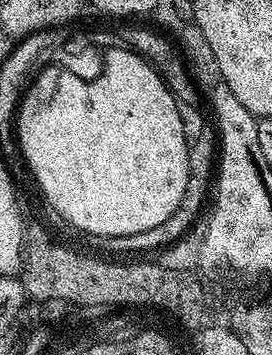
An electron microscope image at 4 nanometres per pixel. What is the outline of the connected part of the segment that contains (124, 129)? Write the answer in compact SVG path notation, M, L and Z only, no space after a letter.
M113 49L103 53L102 71L90 82L62 72L55 94L39 105L31 118L21 119L16 134L20 154L22 150L42 189L38 189L41 197L67 224L106 238L130 237L163 224L176 212L185 185L191 182L188 146L172 92L163 89L162 102L146 106L146 86L159 81L157 72L132 50Z

